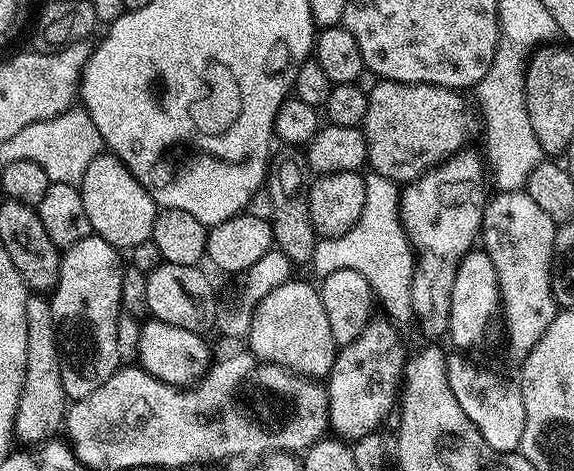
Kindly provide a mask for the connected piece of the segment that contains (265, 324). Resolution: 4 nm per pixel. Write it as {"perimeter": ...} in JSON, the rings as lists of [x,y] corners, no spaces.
{"perimeter":[[[291,279],[274,291],[268,291],[254,309],[249,352],[260,361],[268,361],[281,369],[289,369],[307,379],[325,379],[332,371],[336,346],[332,339],[332,327],[324,311],[321,292],[306,281]]]}

